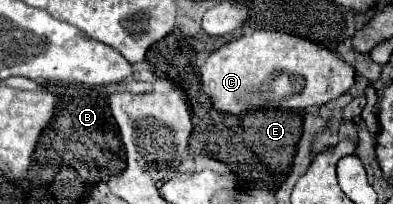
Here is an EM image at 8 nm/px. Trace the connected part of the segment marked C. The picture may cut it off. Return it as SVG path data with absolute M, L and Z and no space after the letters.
M251 31L209 55L207 63L201 69L201 85L209 95L213 105L225 113L237 113L239 109L259 105L257 97L261 85L279 73L301 75L305 87L299 95L283 99L283 107L303 109L303 107L321 106L343 95L355 83L355 69L343 61L337 53L321 47L309 39L301 39L281 31Z

